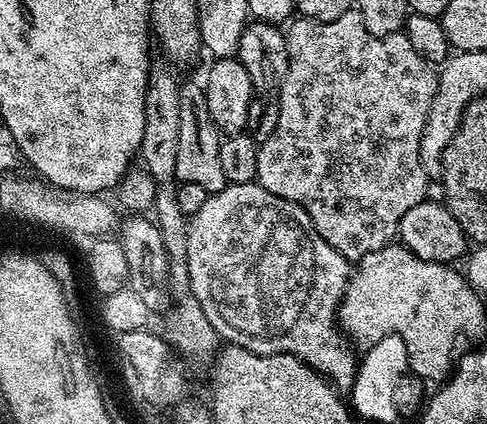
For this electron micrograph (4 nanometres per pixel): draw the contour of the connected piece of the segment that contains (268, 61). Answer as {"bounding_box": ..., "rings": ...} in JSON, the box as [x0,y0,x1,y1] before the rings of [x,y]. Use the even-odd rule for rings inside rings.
{"bounding_box":[238,22,288,144],"rings":[[[249,22],[240,38],[238,58],[242,65],[246,65],[246,73],[250,73],[252,82],[252,100],[246,131],[261,144],[266,141],[266,137],[270,137],[270,133],[274,133],[278,125],[278,97],[288,68],[288,40],[285,32],[274,23]]]}

